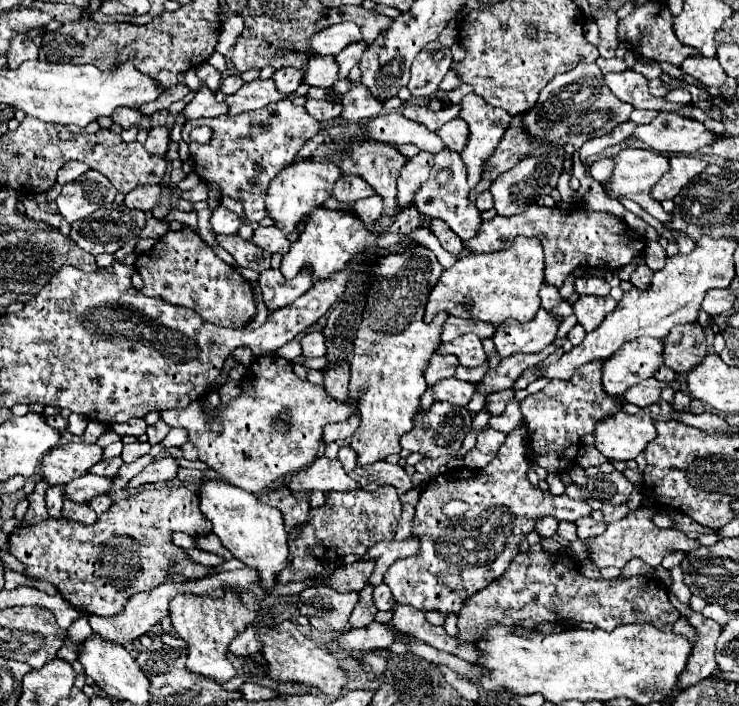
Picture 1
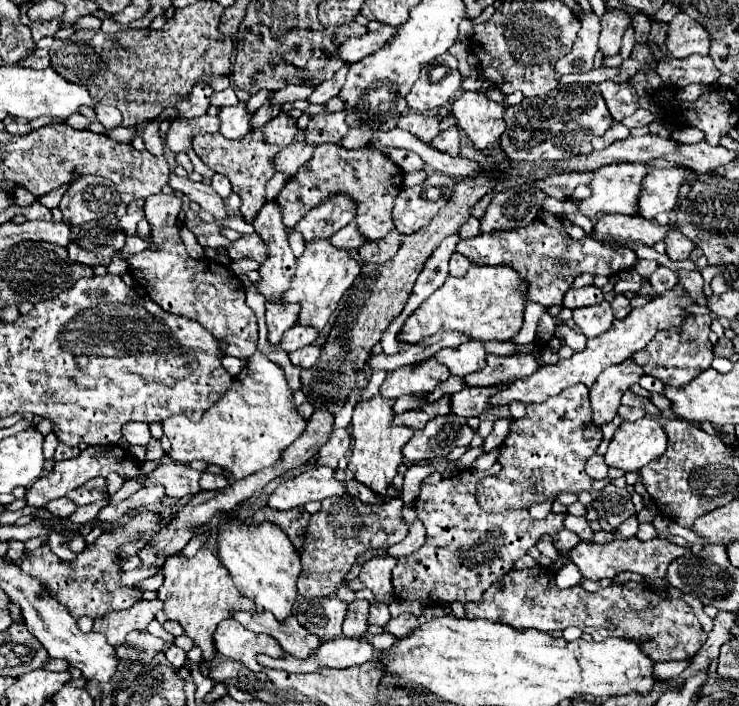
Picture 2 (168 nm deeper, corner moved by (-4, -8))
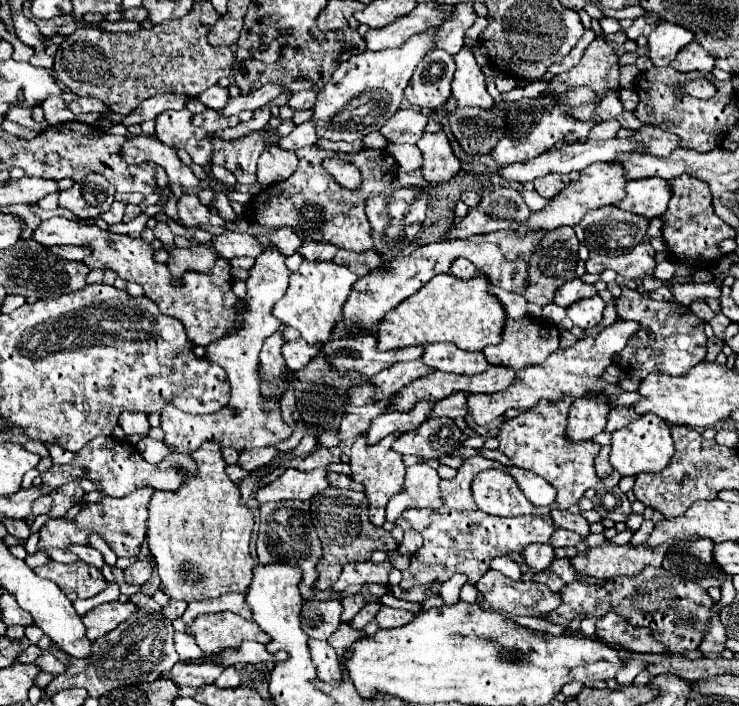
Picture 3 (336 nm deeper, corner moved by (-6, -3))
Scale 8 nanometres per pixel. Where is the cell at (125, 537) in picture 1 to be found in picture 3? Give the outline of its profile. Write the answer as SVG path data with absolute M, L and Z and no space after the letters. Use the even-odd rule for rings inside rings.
M52 561L44 567L36 567L34 573L38 577L54 581L70 601L94 597L108 587L102 571L86 565L84 561L76 561L72 565L58 565L56 561Z

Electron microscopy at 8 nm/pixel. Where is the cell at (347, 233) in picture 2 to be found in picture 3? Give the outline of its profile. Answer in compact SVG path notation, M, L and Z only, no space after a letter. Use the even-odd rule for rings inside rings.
M310 241L310 243L304 243L296 253L300 253L304 259L312 259L312 261L330 261L336 251L338 251L338 247L334 247L326 241Z

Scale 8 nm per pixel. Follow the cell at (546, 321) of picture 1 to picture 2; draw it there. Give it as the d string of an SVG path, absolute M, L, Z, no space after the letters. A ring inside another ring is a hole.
M510 354L510 356L486 356L488 364L484 370L464 376L468 386L500 386L510 384L522 376L530 376L538 368L534 354Z

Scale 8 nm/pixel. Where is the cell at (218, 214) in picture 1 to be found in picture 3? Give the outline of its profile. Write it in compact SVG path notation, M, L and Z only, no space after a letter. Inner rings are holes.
M146 135L130 137L120 149L120 157L130 165L156 163L166 171L170 181L184 185L184 189L198 189L200 185L192 169L180 161L176 147L166 147L156 137L146 137Z

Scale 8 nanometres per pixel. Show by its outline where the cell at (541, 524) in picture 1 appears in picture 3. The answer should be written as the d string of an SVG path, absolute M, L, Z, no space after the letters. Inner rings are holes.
M540 543L530 545L528 549L522 551L522 557L524 557L524 561L526 561L526 565L530 567L532 573L540 573L552 563L554 547L550 543L546 543L546 545L540 545Z

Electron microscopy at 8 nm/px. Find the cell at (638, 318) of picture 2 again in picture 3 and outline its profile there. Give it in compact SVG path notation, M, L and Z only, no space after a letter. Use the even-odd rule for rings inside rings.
M616 321L610 327L602 329L596 337L584 337L578 339L570 349L558 349L554 351L544 363L530 365L520 371L516 371L514 383L506 391L498 391L492 395L468 395L468 415L476 425L490 425L490 421L502 417L508 409L532 409L540 399L546 401L560 401L564 397L582 397L584 391L600 391L614 393L614 385L600 381L600 375L606 371L606 367L612 365L612 355L624 349L624 343L628 343L630 335L636 333L638 323L634 321Z

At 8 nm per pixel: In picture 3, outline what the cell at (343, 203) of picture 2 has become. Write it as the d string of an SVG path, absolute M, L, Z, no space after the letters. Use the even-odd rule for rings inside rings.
M276 229L274 233L270 233L270 235L254 235L256 239L258 239L258 243L264 247L264 249L268 249L270 245L272 247L276 247L278 249L278 253L282 253L282 255L292 255L292 253L296 253L296 249L302 245L302 239L300 239L300 235L296 233L296 231L292 231L292 229Z

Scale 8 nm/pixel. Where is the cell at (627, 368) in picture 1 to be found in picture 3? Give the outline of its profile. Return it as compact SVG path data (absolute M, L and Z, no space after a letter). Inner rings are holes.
M606 397L574 399L568 413L568 425L566 425L568 439L572 443L590 441L594 435L604 431L608 413L610 413L610 407Z

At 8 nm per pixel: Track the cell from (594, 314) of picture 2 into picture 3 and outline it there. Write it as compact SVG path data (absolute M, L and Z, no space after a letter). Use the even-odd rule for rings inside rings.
M594 295L594 297L580 299L580 301L572 303L566 309L566 313L574 321L574 325L586 329L586 327L594 327L594 325L600 323L604 307L606 307L606 303L602 301L602 297L600 295Z

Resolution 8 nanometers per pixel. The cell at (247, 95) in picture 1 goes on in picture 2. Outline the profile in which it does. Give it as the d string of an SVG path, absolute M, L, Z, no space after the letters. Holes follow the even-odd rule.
M238 102L232 108L220 108L220 132L230 140L244 138L252 130L252 116L254 114L246 110L246 102Z

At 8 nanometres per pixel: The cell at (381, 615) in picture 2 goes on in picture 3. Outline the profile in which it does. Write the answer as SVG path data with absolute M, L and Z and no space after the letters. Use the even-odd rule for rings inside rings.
M366 603L366 605L356 613L356 617L354 617L348 625L354 627L354 629L362 629L362 627L366 627L370 621L374 621L378 609L380 609L378 603Z

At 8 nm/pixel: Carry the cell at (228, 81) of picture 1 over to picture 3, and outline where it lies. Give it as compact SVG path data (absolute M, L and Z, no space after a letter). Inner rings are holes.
M212 85L210 89L206 89L204 93L198 95L198 101L204 103L208 109L220 109L228 101L228 89L224 89L220 85Z

